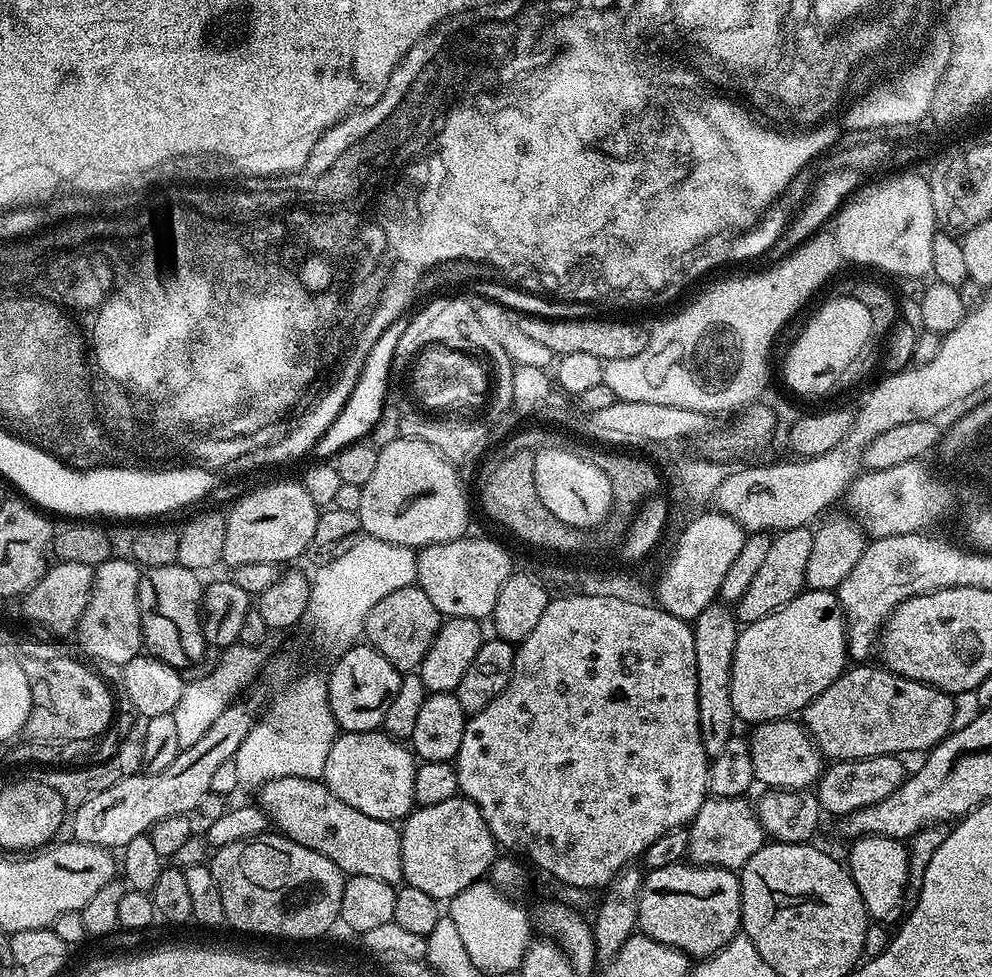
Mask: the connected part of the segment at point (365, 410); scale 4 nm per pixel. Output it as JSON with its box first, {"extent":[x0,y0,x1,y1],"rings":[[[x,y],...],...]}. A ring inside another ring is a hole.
{"extent":[314,323,403,458],"rings":[[[403,323],[392,324],[374,342],[374,346],[362,366],[358,382],[349,396],[349,400],[345,402],[344,408],[334,418],[333,424],[330,425],[329,429],[322,434],[320,440],[315,444],[314,452],[320,455],[317,457],[331,458],[337,456],[346,446],[365,439],[371,433],[372,428],[382,414],[386,401],[389,399],[388,375],[394,371],[392,359],[394,358],[394,350],[398,350],[398,338],[402,338],[403,329]]]}

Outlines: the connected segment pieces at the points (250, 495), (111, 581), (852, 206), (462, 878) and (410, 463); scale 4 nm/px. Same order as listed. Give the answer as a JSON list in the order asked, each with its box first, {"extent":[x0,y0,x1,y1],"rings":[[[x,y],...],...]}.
[{"extent":[223,480,318,569],"rings":[[[280,480],[277,484],[264,484],[253,492],[248,492],[226,515],[226,546],[224,547],[223,563],[233,569],[246,562],[270,562],[271,564],[287,565],[287,560],[303,557],[310,546],[310,538],[314,538],[314,526],[318,509],[316,503],[306,494],[303,483],[292,480]]]},{"extent":[78,558,144,666],"rings":[[[113,558],[95,565],[94,571],[96,577],[92,583],[90,602],[82,614],[78,629],[80,644],[94,659],[123,666],[130,662],[130,658],[141,655],[144,648],[144,631],[138,606],[138,586],[142,569],[131,558]]]},{"extent":[834,172,938,276],"rings":[[[904,172],[901,176],[888,176],[885,180],[876,180],[855,191],[841,205],[834,216],[834,235],[838,250],[845,261],[852,264],[869,264],[872,268],[881,268],[884,272],[893,272],[896,276],[928,276],[932,271],[932,251],[934,238],[938,231],[938,221],[934,214],[934,198],[930,198],[930,186],[923,175],[915,176]]]},{"extent":[400,794,498,902],"rings":[[[459,794],[409,812],[402,821],[400,841],[403,883],[441,902],[454,899],[466,886],[485,879],[498,856],[496,839],[482,818],[482,810]]]},{"extent":[361,437,469,550],"rings":[[[398,437],[380,449],[374,474],[362,485],[361,529],[382,542],[413,550],[461,539],[469,531],[468,500],[456,472],[425,440]]]}]

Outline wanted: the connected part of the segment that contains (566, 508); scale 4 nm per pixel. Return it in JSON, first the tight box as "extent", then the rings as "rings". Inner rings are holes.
{"extent":[534,447,611,529],"rings":[[[541,447],[534,462],[534,486],[542,506],[571,528],[595,529],[604,516],[604,507],[611,497],[611,482],[587,455],[575,456],[575,451]]]}

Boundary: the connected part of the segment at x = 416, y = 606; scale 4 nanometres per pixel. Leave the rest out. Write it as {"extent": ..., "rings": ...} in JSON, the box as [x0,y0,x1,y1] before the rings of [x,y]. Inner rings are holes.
{"extent":[362,586,442,674],"rings":[[[413,586],[394,590],[394,594],[386,594],[382,602],[374,602],[370,614],[366,614],[362,636],[374,650],[378,650],[378,654],[382,654],[382,658],[386,658],[386,662],[390,662],[401,674],[416,672],[426,658],[426,650],[430,650],[441,623],[442,617],[438,606],[430,602],[430,597],[420,587]]]}

